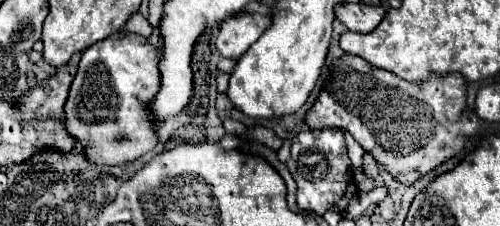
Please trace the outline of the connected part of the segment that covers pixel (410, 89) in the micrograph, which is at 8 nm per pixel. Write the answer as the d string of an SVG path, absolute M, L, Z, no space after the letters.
M344 54L332 62L330 74L320 90L320 96L306 112L304 122L314 130L340 128L350 132L352 138L364 148L364 152L370 154L378 162L378 166L384 168L394 180L398 180L400 184L412 184L446 158L456 156L464 150L468 138L474 132L470 116L462 114L466 110L466 82L462 74L448 74L442 78L434 76L428 82L406 82L390 72L366 64L360 56Z

